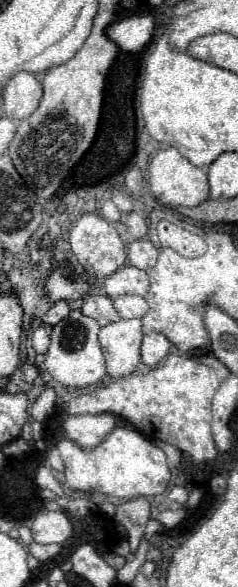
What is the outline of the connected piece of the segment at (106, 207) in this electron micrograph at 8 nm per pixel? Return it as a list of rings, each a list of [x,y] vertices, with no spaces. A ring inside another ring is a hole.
[[[107,200],[107,202],[103,204],[101,216],[107,218],[107,220],[111,220],[111,222],[119,222],[119,220],[121,220],[121,212],[117,210],[117,206],[115,206],[111,200]]]

